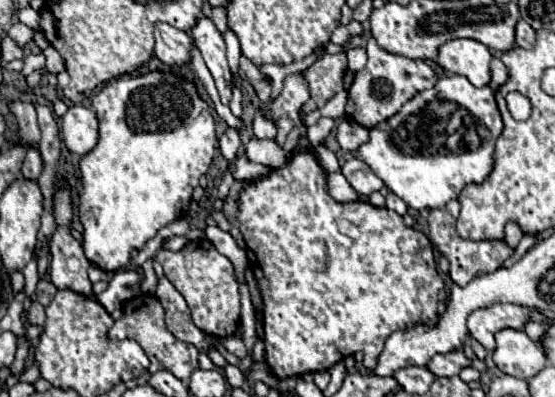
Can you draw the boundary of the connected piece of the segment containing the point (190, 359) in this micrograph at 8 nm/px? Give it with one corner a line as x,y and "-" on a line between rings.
137,295
135,299
127,301
123,305
123,315
121,319
117,319
113,323
113,327
109,329
107,337
109,339
133,339
137,341
145,353
149,355
151,359
151,367
149,367
149,373
155,373
155,371
161,371
161,369
169,369
175,377
179,377
181,381
187,381
189,375
199,367
199,361
197,361
197,355
199,351
193,347
193,345
185,345
181,341
177,341
165,327
165,321
163,321
163,307
159,303
159,299
155,299
155,295

